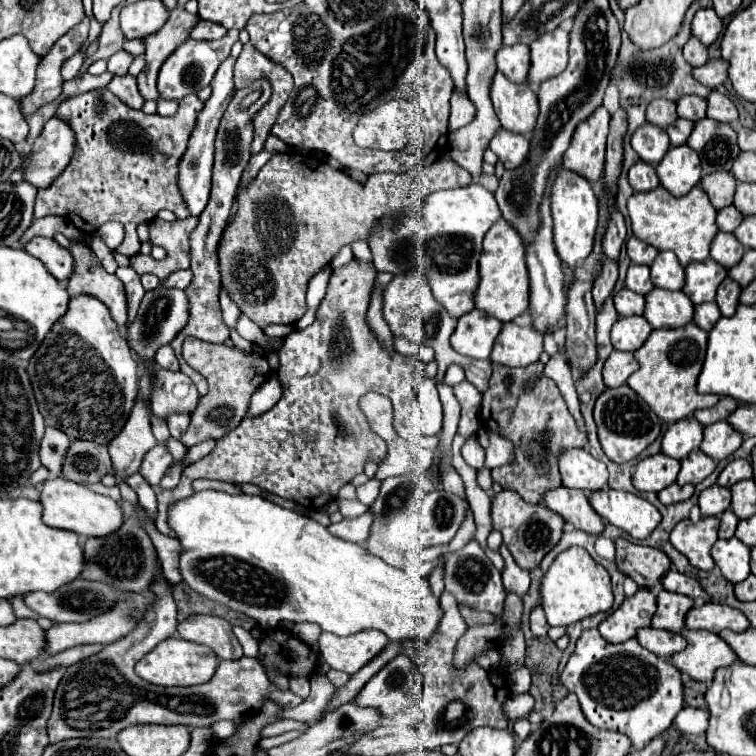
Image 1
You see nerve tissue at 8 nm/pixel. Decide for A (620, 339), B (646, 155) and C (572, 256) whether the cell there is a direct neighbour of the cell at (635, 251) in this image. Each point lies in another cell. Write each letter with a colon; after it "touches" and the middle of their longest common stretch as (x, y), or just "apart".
A: apart
B: apart
C: apart

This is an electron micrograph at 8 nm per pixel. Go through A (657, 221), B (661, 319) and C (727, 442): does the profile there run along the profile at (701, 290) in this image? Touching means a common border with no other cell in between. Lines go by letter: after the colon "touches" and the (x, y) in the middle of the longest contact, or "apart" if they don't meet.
A: touches (697, 261)
B: touches (688, 297)
C: apart

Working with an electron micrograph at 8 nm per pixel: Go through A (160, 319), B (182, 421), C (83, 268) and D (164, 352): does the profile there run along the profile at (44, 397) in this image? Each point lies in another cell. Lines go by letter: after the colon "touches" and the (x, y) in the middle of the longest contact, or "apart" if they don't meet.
A: touches (129, 347)
B: apart
C: touches (104, 305)
D: apart

